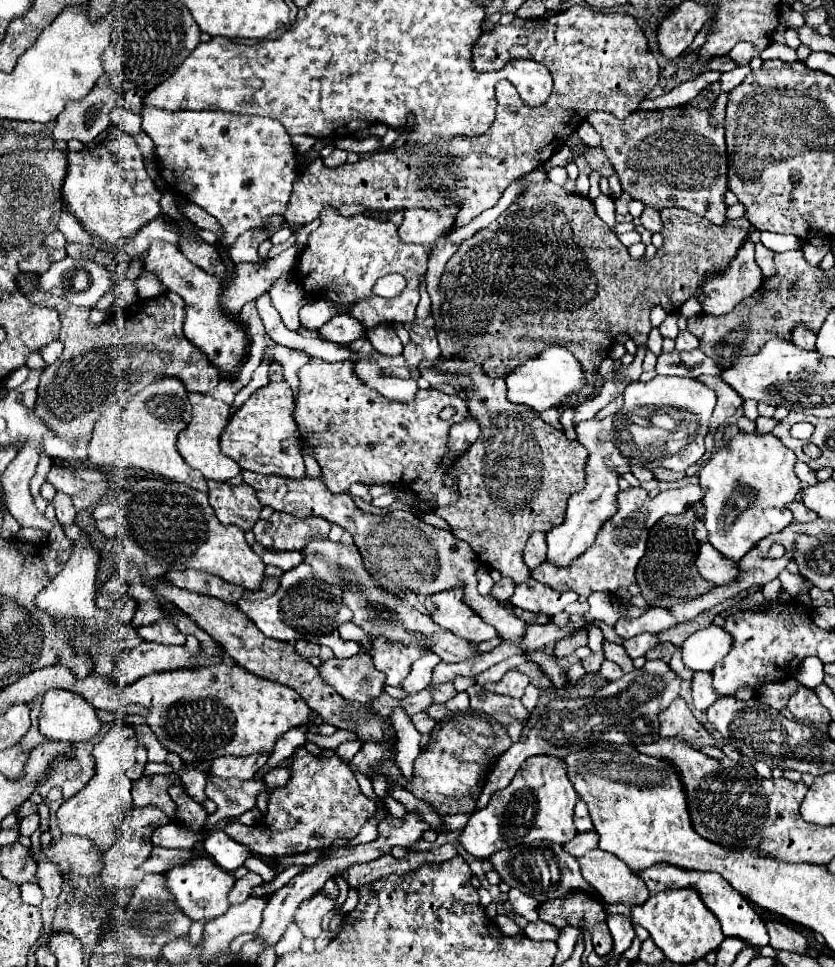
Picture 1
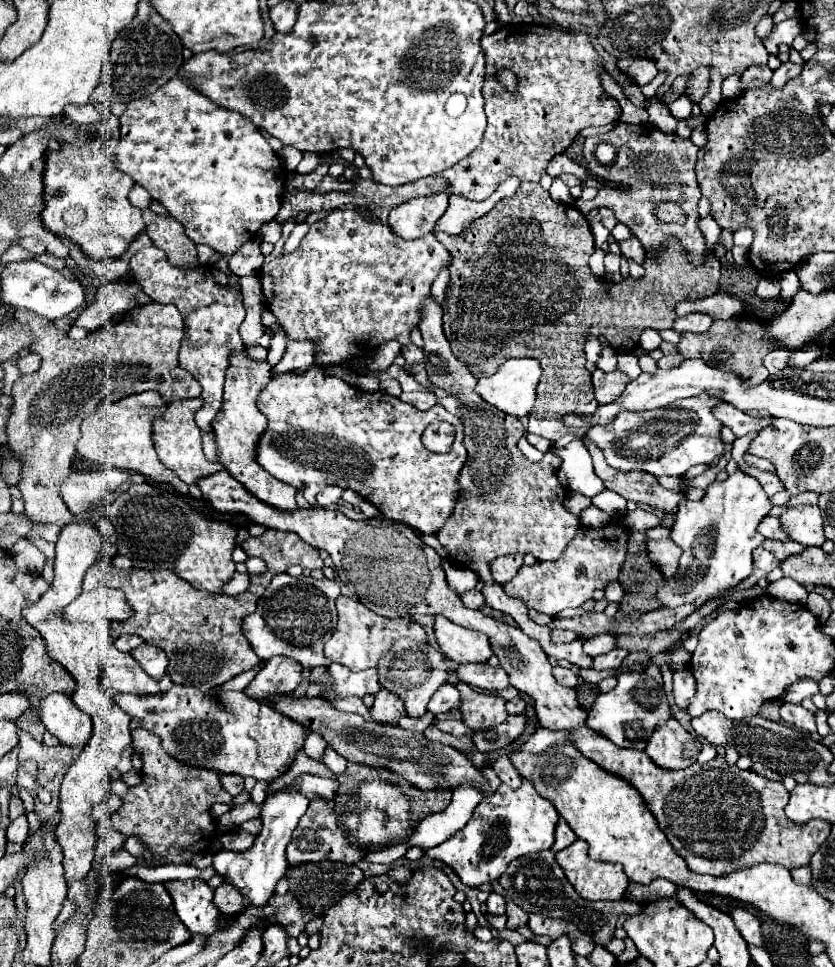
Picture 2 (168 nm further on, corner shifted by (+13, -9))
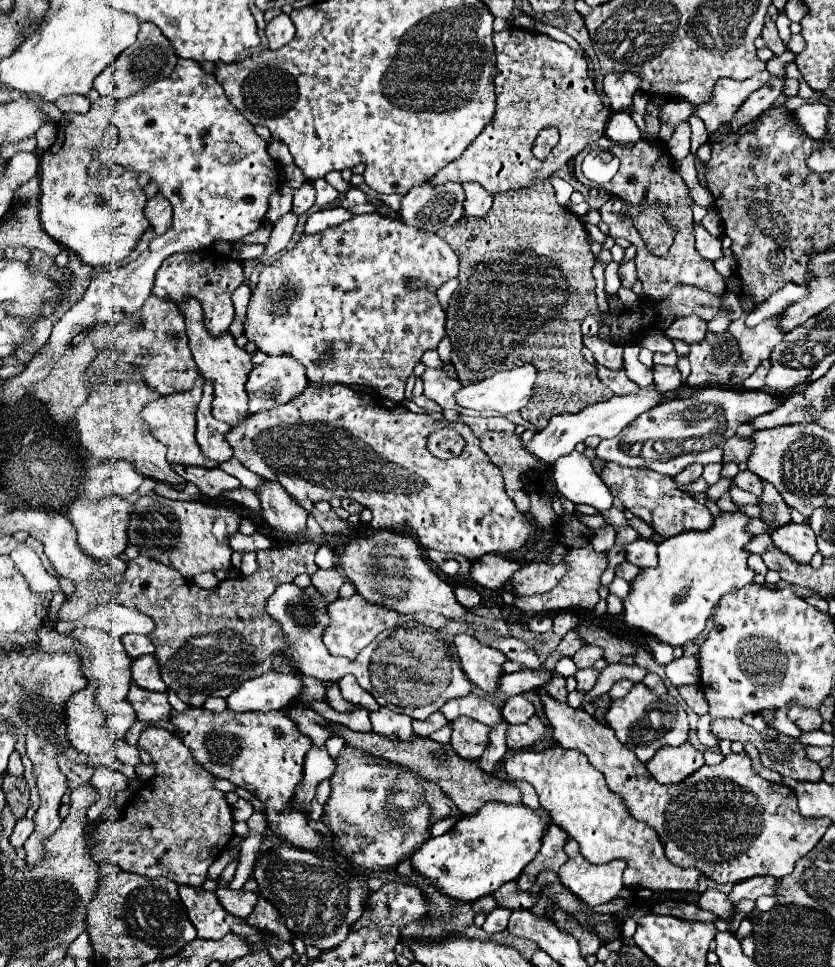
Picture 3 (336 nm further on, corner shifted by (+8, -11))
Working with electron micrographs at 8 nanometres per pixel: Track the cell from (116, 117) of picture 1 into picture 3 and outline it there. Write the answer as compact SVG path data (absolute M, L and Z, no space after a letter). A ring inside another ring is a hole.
M61 96L55 106L61 112L87 112L89 110L89 98L87 96Z

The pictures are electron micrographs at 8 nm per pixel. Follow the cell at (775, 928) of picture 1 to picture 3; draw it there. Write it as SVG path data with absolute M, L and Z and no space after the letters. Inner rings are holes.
M707 888L705 892L701 892L701 896L697 898L697 906L701 906L703 910L715 912L723 920L731 920L733 904L727 900L727 894L723 894L723 892L715 890L715 888Z

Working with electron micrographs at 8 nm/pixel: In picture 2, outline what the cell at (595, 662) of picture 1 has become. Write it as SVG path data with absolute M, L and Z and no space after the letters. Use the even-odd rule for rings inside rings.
M556 668L554 674L556 674L556 678L558 678L564 686L570 686L570 688L576 688L576 686L578 686L578 678L574 676L572 670L568 670L568 668Z

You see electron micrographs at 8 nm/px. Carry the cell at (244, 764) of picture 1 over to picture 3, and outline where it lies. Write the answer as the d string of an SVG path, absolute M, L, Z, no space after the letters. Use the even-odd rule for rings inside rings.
M237 800L233 806L233 818L237 820L237 822L245 822L249 816L251 816L251 812L253 812L253 806L247 802L247 800ZM237 808L237 810L235 810Z

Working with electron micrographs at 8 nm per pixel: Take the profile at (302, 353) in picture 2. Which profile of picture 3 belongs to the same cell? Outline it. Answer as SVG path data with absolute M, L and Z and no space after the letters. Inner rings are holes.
M277 356L277 358L267 358L263 364L257 364L245 384L245 392L249 396L249 414L257 414L263 410L269 410L277 404L287 404L293 400L293 396L299 396L305 388L309 386L309 380L305 376L305 368L293 360L291 356Z

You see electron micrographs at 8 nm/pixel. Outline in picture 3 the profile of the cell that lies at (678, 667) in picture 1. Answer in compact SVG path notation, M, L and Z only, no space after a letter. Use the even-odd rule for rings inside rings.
M649 672L649 674L645 676L643 684L645 684L649 690L657 692L657 694L665 694L665 684L663 684L663 680L661 680L657 674L651 674L651 672Z

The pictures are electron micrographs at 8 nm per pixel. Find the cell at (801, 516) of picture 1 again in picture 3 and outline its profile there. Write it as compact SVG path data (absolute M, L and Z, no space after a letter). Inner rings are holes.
M769 534L753 536L753 540L749 542L749 552L751 552L751 554L763 554L763 552L767 552L769 548L773 548L773 542L771 542L771 536L769 536Z

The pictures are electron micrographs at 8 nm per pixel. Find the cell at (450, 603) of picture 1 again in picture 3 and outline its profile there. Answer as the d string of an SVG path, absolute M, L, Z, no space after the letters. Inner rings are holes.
M467 634L455 636L453 644L457 648L459 664L461 664L463 672L467 674L467 678L477 688L481 688L483 692L493 696L495 700L505 702L507 696L503 696L499 692L499 682L501 682L501 674L503 674L503 662L507 660L505 654L501 654L495 648L489 648L489 646L481 644L477 638L467 636Z

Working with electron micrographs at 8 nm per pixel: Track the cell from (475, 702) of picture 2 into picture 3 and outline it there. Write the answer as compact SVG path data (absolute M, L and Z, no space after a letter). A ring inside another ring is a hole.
M503 720L499 726L495 726L493 730L491 730L491 742L489 742L489 746L485 748L485 752L483 752L483 756L481 756L481 760L479 760L479 766L481 766L481 770L485 770L485 772L489 772L489 774L495 774L495 764L503 758L503 754L507 752L507 744L505 744L505 730L507 730L507 722Z

